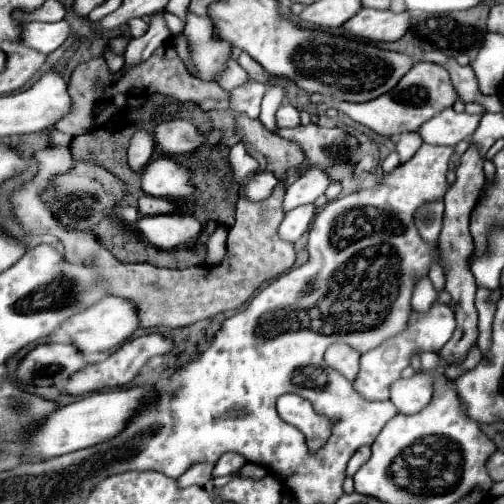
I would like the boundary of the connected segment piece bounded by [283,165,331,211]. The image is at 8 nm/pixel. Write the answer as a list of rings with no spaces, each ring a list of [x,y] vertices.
[[[309,167],[301,177],[297,177],[285,193],[285,201],[283,201],[283,209],[291,211],[297,205],[305,205],[315,201],[319,195],[325,193],[325,189],[329,187],[331,177],[325,173],[325,167]]]

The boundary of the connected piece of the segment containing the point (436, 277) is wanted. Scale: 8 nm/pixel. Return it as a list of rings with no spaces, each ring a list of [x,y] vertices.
[[[437,264],[431,266],[428,277],[437,291],[445,289],[445,277],[441,268]]]

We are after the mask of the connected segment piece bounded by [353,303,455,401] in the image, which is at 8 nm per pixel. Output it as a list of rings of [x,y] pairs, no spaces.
[[[435,303],[429,313],[413,313],[407,331],[403,331],[393,339],[387,339],[383,345],[361,355],[361,371],[353,387],[369,401],[387,401],[391,383],[401,377],[401,371],[409,365],[411,355],[415,351],[439,351],[451,339],[453,331],[455,331],[455,315],[451,307]]]

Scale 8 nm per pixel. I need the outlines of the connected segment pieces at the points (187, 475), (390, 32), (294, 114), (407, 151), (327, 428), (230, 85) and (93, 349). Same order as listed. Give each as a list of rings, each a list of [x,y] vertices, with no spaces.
[[[197,463],[193,467],[189,467],[179,479],[179,487],[189,487],[189,485],[199,485],[203,487],[209,479],[211,479],[211,471],[213,471],[213,465],[211,463]]]
[[[361,9],[343,27],[355,35],[369,41],[397,41],[411,25],[411,13],[389,11],[389,9]]]
[[[283,105],[277,111],[277,125],[279,127],[297,127],[299,121],[299,111],[293,105]]]
[[[403,133],[401,139],[399,139],[399,143],[397,143],[397,153],[401,157],[401,163],[405,163],[407,159],[411,159],[421,145],[423,145],[423,141],[421,141],[419,133]]]
[[[283,395],[277,399],[279,415],[295,425],[307,439],[307,445],[315,451],[323,445],[323,441],[331,435],[331,421],[323,415],[317,415],[309,401],[299,395]]]
[[[229,59],[227,61],[227,67],[215,77],[217,79],[217,83],[223,87],[223,89],[235,89],[235,87],[239,87],[241,83],[245,83],[247,79],[249,79],[249,75],[235,63],[235,59]]]
[[[105,297],[103,301],[95,303],[87,311],[77,313],[63,323],[63,329],[71,337],[71,343],[79,351],[83,351],[87,365],[105,361],[109,355],[113,355],[117,349],[121,349],[121,345],[125,341],[137,339],[131,337],[137,327],[139,327],[137,307],[129,299],[123,299],[123,297]]]

